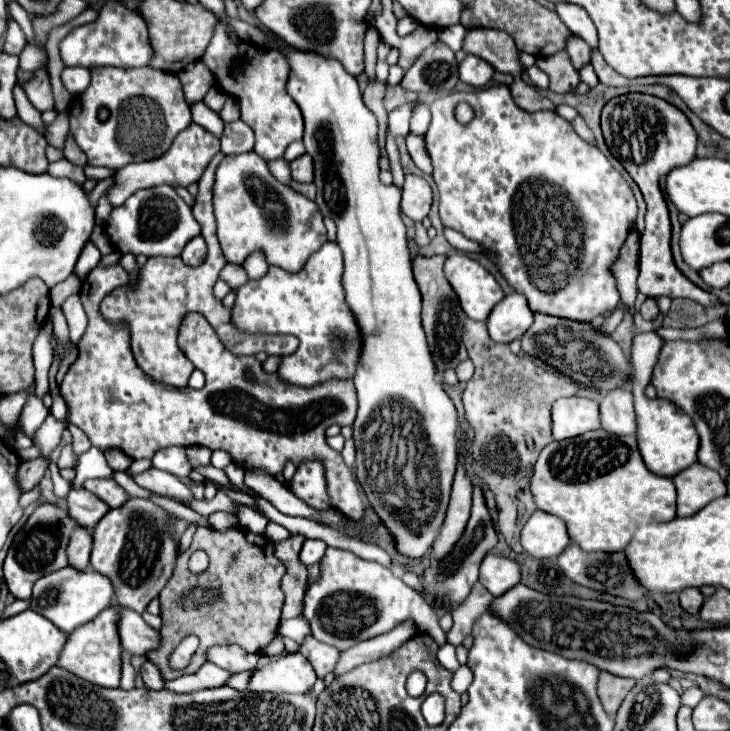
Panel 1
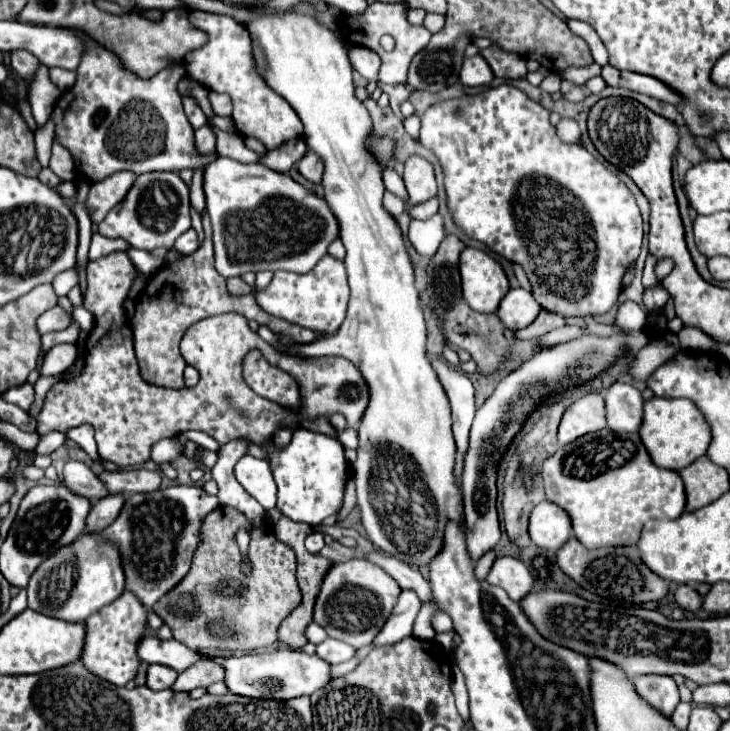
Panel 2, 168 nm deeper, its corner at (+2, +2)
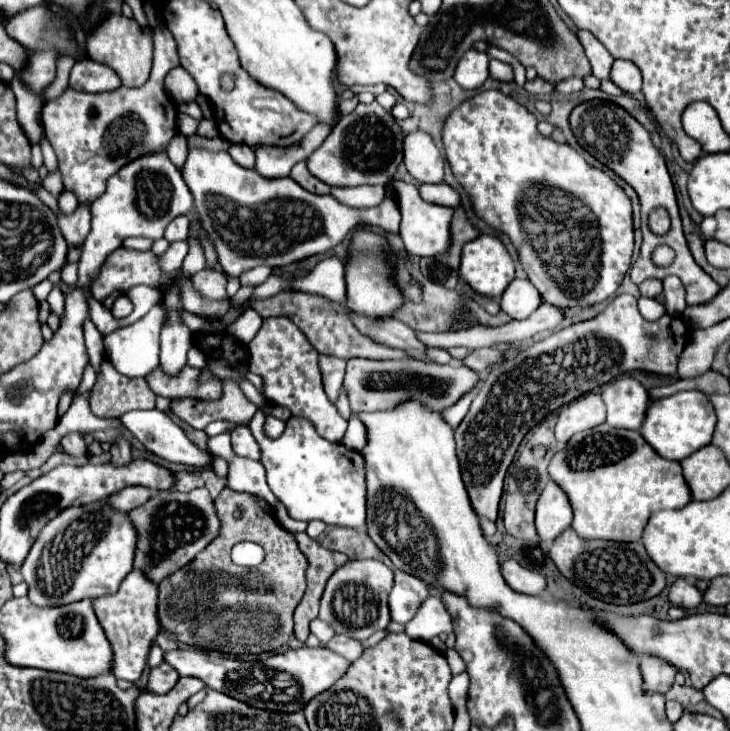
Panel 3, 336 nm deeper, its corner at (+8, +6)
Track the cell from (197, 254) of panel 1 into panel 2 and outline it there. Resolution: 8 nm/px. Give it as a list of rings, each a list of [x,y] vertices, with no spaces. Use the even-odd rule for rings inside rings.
[[[191,228],[185,234],[181,234],[175,242],[175,250],[181,254],[193,254],[199,248],[199,240],[197,240],[197,232]]]

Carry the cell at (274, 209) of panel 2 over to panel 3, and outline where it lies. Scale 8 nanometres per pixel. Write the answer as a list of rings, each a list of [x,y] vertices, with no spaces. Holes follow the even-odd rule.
[[[189,148],[187,160],[181,168],[183,180],[189,186],[193,198],[195,198],[195,210],[199,220],[203,222],[205,232],[209,234],[221,268],[237,278],[245,270],[255,268],[255,266],[269,266],[269,268],[281,268],[289,266],[293,262],[299,262],[303,258],[309,258],[311,254],[321,254],[327,250],[333,250],[337,244],[343,242],[343,238],[353,230],[355,226],[377,226],[385,232],[399,232],[399,222],[401,214],[399,208],[395,206],[395,200],[385,198],[379,206],[367,208],[367,210],[357,210],[349,208],[341,202],[337,202],[333,196],[319,196],[311,194],[305,188],[301,188],[293,178],[273,178],[267,180],[259,176],[255,170],[247,170],[233,162],[229,152],[213,152],[205,148]]]

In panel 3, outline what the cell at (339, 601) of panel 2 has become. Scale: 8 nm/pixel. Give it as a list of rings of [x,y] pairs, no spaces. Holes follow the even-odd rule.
[[[351,560],[329,578],[325,594],[321,598],[319,618],[325,620],[327,624],[331,624],[337,634],[349,634],[355,640],[367,640],[373,632],[387,628],[391,622],[389,602],[387,602],[391,586],[393,586],[393,570],[387,568],[383,562],[379,562],[379,560]]]

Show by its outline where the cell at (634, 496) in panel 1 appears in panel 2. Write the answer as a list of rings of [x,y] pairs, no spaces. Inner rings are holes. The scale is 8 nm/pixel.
[[[609,428],[585,434],[561,446],[553,456],[543,462],[543,482],[545,498],[569,514],[575,538],[585,548],[635,544],[645,522],[661,516],[677,518],[685,510],[685,490],[679,474],[673,470],[657,468],[651,462],[645,446],[641,444],[639,434],[619,434]]]

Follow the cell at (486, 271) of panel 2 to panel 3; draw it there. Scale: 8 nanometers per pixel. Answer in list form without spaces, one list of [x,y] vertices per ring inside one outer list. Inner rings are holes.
[[[481,234],[463,246],[459,274],[475,292],[497,300],[515,278],[515,264],[499,236]]]

